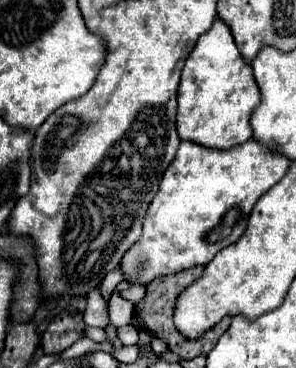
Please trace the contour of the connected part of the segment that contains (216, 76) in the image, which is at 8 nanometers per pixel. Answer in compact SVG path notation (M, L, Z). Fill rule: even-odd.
M216 17L210 31L200 35L188 55L178 87L178 137L204 147L230 149L252 137L250 117L260 105L260 89L250 63L240 55L230 27Z

